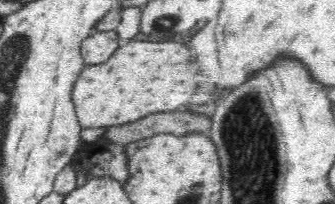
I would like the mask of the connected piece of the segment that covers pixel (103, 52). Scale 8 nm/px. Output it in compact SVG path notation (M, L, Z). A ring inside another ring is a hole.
M94 29L80 41L80 52L85 64L104 62L121 44L117 30Z

